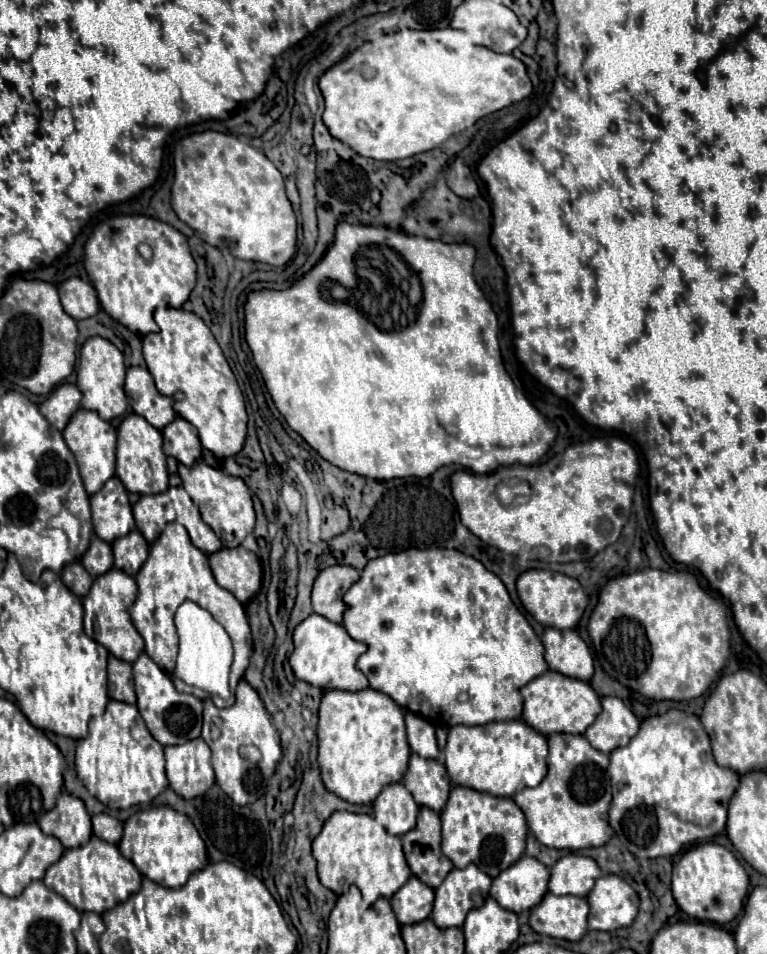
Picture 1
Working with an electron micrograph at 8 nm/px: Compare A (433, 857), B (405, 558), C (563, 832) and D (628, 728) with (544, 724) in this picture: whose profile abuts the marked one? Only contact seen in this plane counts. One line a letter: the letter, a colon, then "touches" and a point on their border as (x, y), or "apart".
A: apart
B: touches (523, 686)
C: touches (565, 733)
D: touches (596, 717)

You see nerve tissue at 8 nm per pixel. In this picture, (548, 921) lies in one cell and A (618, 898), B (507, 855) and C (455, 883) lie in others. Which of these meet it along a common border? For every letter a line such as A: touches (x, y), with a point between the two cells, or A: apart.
A: touches (588, 911)
B: apart
C: apart

